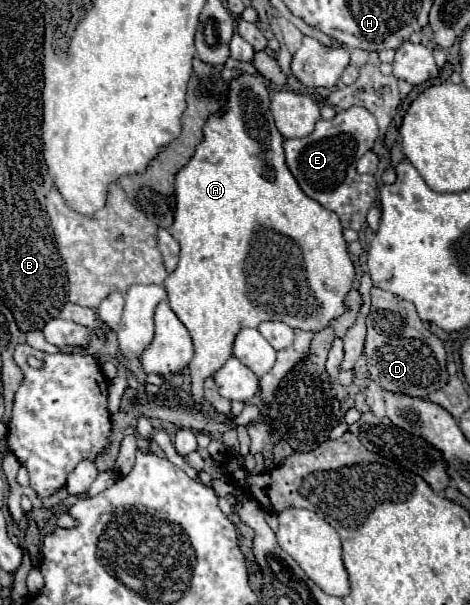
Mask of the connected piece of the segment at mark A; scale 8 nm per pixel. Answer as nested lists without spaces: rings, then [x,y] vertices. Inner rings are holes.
[[[243,74],[237,80],[231,82],[231,90],[229,90],[229,104],[223,116],[213,118],[205,124],[205,140],[197,146],[195,156],[191,158],[191,162],[177,174],[177,212],[175,212],[175,222],[171,226],[171,234],[173,238],[179,242],[181,246],[181,254],[179,254],[179,264],[175,268],[173,274],[167,276],[165,280],[165,290],[167,290],[167,300],[171,310],[177,314],[177,318],[185,324],[185,328],[189,330],[191,338],[193,338],[193,348],[195,348],[195,356],[189,362],[189,378],[191,378],[191,392],[195,400],[203,400],[203,382],[205,378],[213,376],[217,370],[221,370],[221,366],[233,356],[233,342],[235,336],[239,334],[241,328],[257,328],[261,322],[267,320],[277,320],[277,322],[285,322],[291,328],[297,330],[309,330],[309,332],[321,332],[325,326],[329,326],[331,320],[339,318],[347,306],[345,306],[345,298],[353,288],[353,280],[355,280],[355,266],[351,262],[351,256],[347,252],[347,242],[343,240],[343,228],[339,224],[337,214],[325,210],[321,204],[317,204],[315,200],[307,198],[303,194],[303,190],[299,188],[297,180],[293,178],[293,174],[289,172],[287,164],[285,164],[285,154],[283,154],[283,136],[279,134],[279,130],[273,124],[273,116],[269,110],[269,92],[265,88],[265,80],[261,76],[251,76],[251,74]]]

